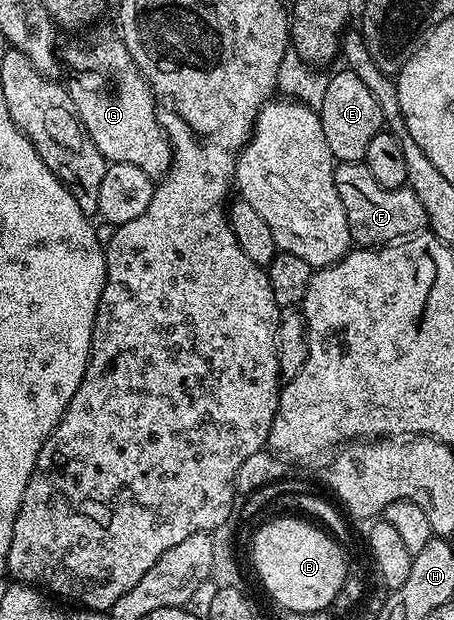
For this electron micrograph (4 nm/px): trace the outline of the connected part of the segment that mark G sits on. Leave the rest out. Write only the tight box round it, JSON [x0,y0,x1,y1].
[62,34,172,180]

